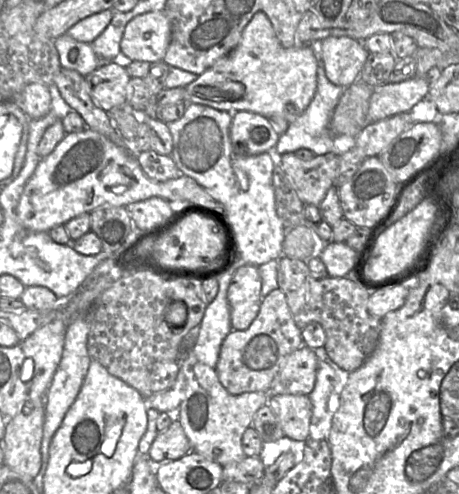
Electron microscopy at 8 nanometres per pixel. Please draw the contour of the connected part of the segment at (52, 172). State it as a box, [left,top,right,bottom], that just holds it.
[16,128,200,232]

